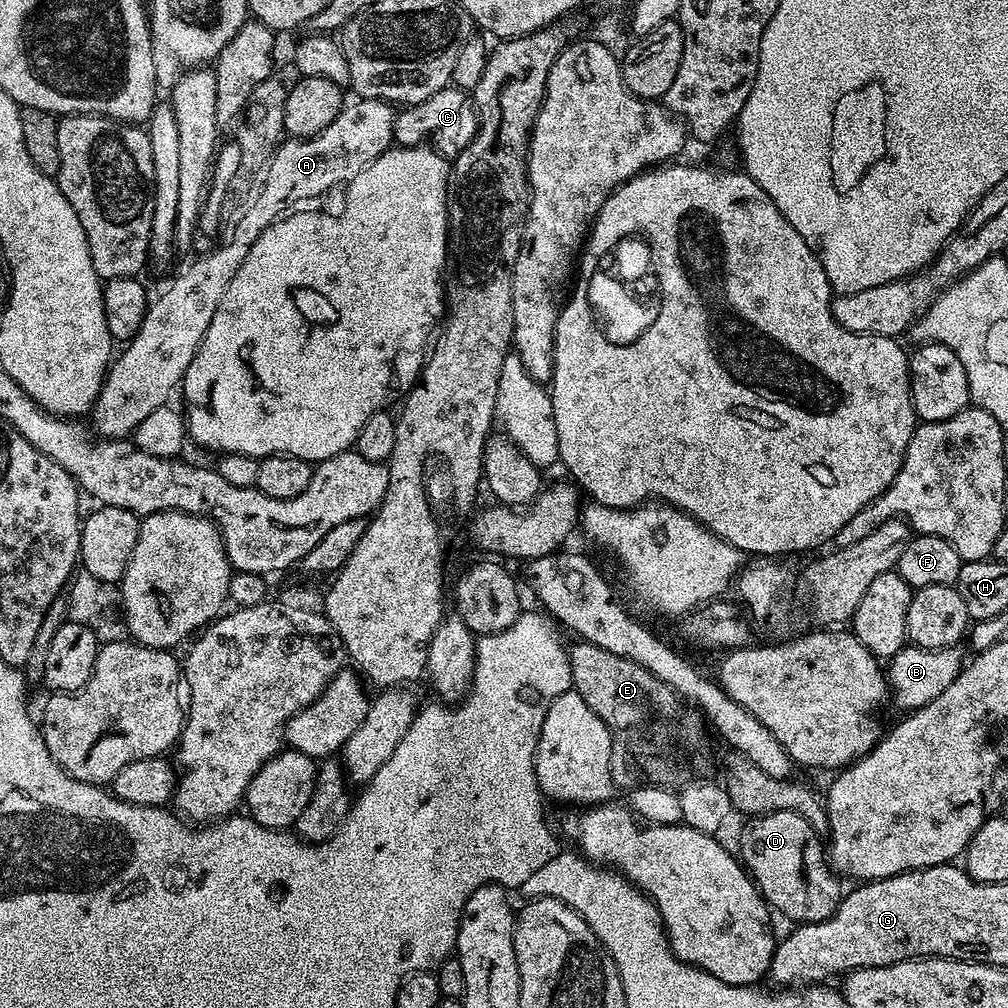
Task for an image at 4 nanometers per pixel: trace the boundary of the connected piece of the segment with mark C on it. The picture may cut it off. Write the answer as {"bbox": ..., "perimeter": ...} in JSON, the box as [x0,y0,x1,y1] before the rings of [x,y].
{"bbox":[393,86,476,158],"perimeter":[[[449,86],[430,94],[421,104],[409,104],[396,113],[393,141],[397,145],[413,148],[416,144],[430,142],[441,156],[454,158],[476,136],[476,109],[465,89]]]}

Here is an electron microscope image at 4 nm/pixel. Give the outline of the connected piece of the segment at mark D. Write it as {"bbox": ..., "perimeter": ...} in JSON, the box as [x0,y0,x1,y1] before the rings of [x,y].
{"bbox":[739,812,842,925],"perimeter":[[[792,812],[753,816],[740,832],[739,859],[761,896],[797,925],[822,922],[836,913],[842,899],[841,881],[828,862],[825,845],[809,817]]]}

